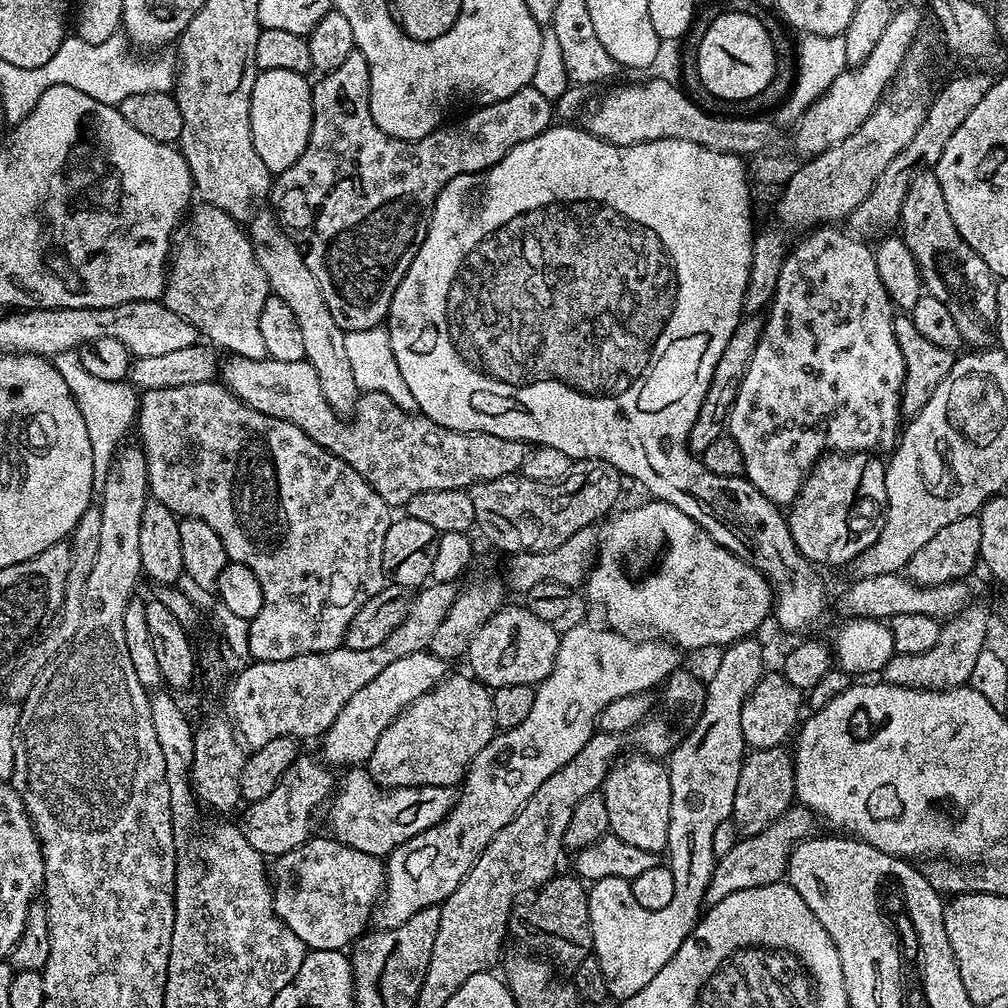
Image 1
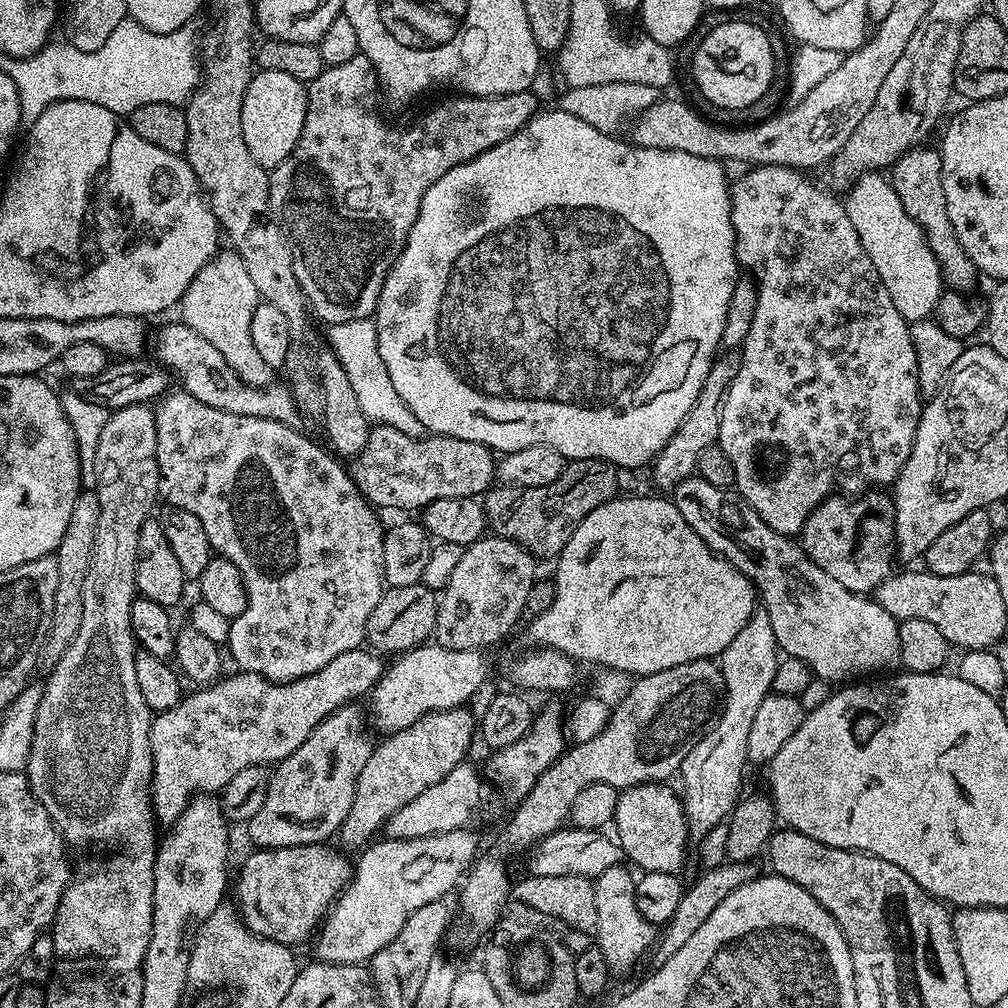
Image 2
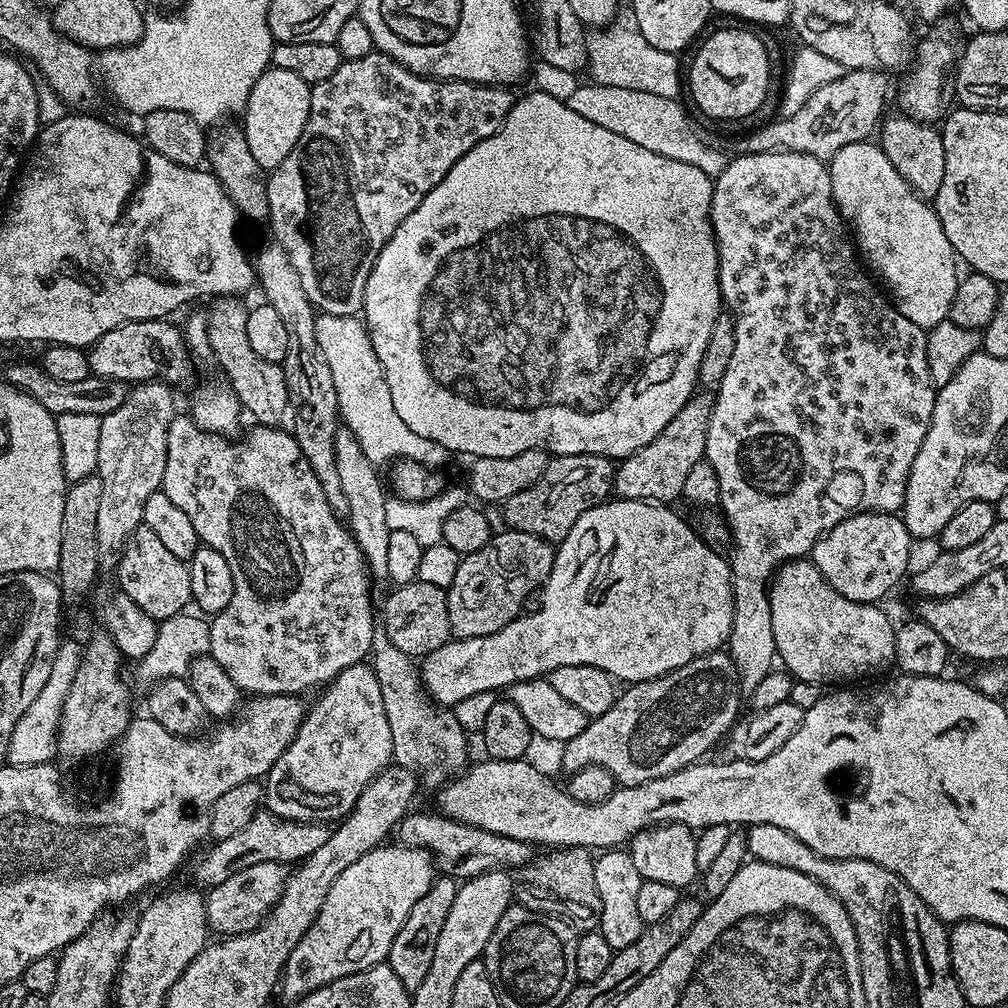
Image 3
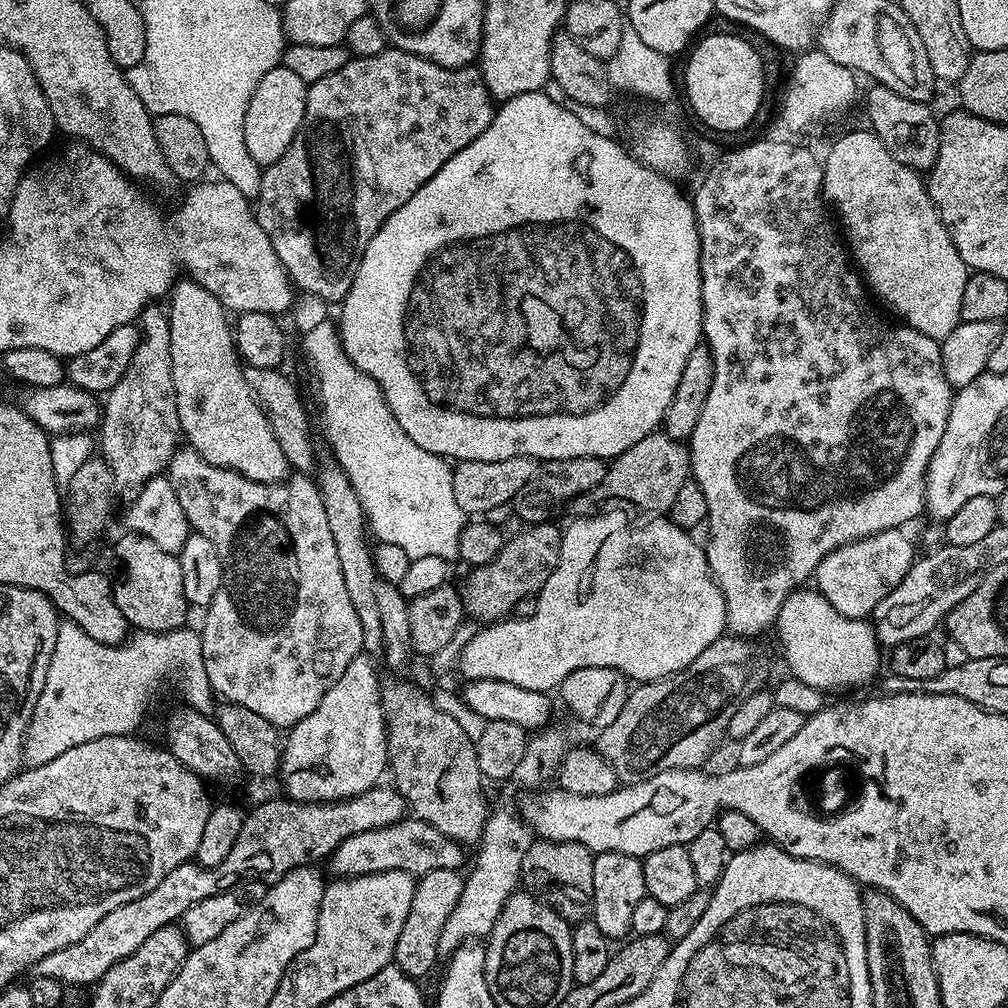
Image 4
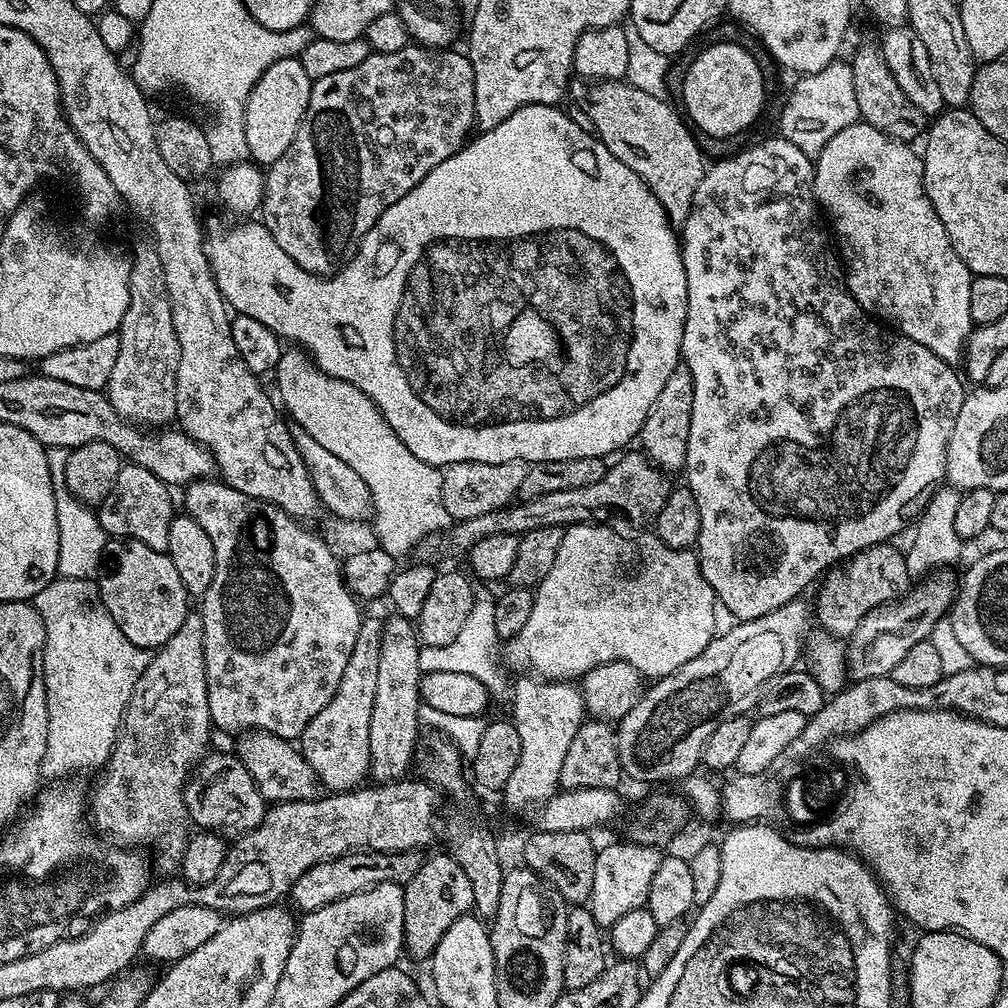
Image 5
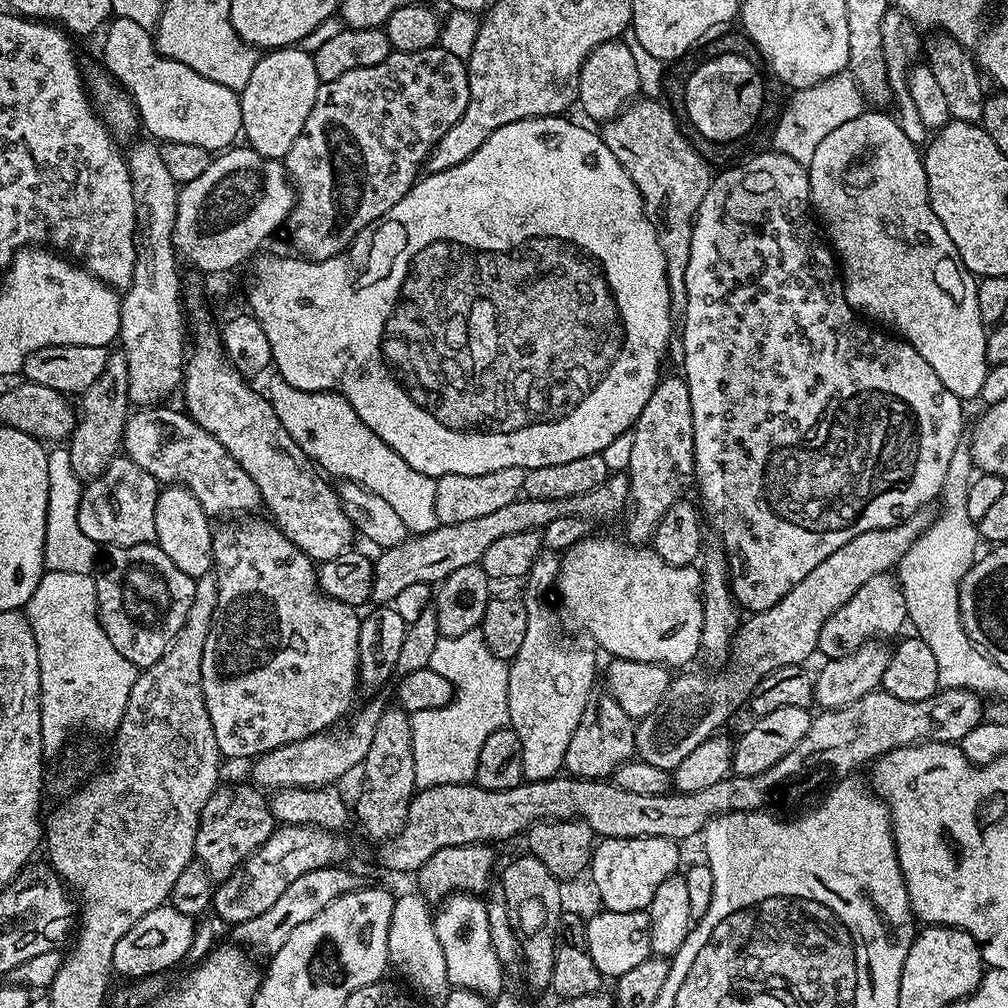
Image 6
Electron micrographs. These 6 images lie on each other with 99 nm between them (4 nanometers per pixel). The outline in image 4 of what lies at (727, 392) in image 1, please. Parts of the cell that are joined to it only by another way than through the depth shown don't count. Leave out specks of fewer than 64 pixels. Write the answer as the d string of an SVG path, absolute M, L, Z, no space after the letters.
M663 430L646 434L642 442L634 442L630 450L618 454L605 467L602 482L594 486L586 494L572 499L570 511L573 517L595 516L609 506L616 506L621 500L640 512L648 514L668 514L674 506L674 498L678 498L678 490L691 477L692 459L688 453L687 443L671 440Z

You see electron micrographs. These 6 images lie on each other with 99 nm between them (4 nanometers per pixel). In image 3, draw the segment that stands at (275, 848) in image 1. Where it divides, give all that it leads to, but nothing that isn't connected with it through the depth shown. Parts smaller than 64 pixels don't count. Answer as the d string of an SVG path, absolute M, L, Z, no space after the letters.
M371 663L342 670L320 694L320 701L307 709L298 734L274 762L263 785L263 803L280 820L303 824L343 820L369 782L393 763L390 722L386 722L382 690Z

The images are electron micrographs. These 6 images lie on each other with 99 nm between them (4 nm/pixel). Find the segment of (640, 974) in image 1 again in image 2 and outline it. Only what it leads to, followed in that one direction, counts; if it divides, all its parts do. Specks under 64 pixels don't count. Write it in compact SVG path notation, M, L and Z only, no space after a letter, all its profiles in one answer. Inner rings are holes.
M757 607L746 622L746 626L742 626L742 630L738 630L738 634L734 634L734 642L730 642L730 646L726 646L726 650L720 653L718 663L724 679L722 707L711 727L686 754L678 773L678 780L684 783L682 805L684 816L688 820L688 835L696 842L700 841L707 832L714 830L714 826L725 823L726 818L732 815L732 809L736 807L742 796L740 783L744 780L744 764L749 763L746 738L750 738L750 722L754 718L754 714L758 714L758 706L762 706L764 697L772 692L772 683L778 663L774 626L770 626L770 614L766 614L764 607ZM624 866L606 870L601 876L595 877L594 883L594 906L598 908L595 947L602 950L609 973L628 972L643 958L644 951L653 947L658 936L657 929L650 922L646 922L642 914L638 914L638 906L634 906L636 881L633 873L628 873Z

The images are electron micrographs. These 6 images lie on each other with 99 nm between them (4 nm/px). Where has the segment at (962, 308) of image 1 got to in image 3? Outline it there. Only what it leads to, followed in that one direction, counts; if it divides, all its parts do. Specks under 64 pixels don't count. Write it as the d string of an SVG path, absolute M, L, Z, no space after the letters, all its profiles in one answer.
M903 114L895 115L885 115L879 125L880 148L886 154L886 158L894 162L898 174L902 174L902 178L921 200L935 201L938 186L942 186L942 174L946 174L946 150L941 129L931 124L923 124L921 120L915 120Z

